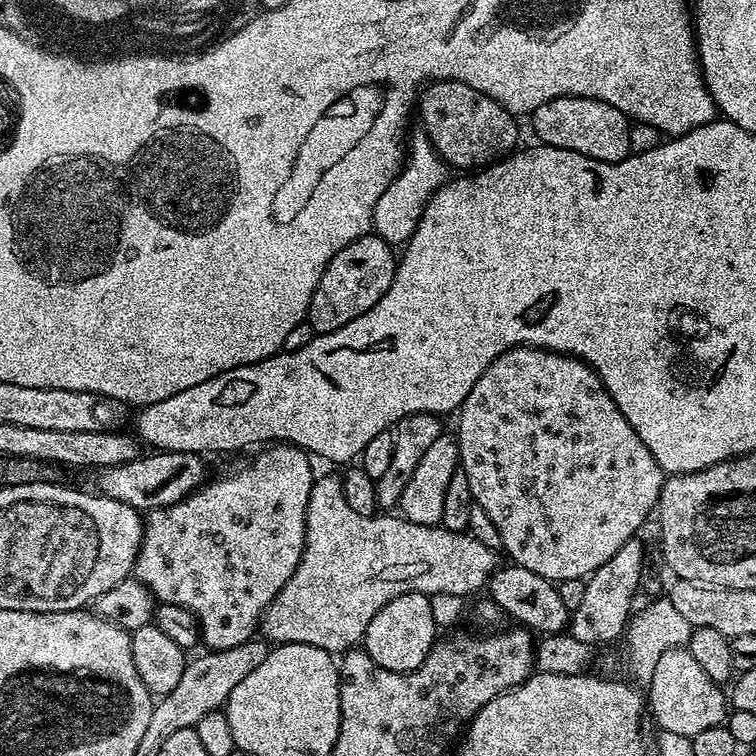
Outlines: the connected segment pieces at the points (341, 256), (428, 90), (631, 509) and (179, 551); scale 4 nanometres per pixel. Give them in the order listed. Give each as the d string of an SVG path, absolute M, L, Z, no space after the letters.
M369 234L358 237L330 258L310 298L306 323L313 333L333 332L346 326L346 322L354 322L354 318L366 314L366 310L370 310L370 306L390 290L398 263L397 253L392 252L395 252L393 245L386 243L381 236Z
M457 80L431 81L419 93L418 116L419 112L424 126L423 133L435 146L436 152L445 164L453 169L460 168L456 170L478 170L487 167L514 152L519 145L520 132L515 122L517 120L515 115L505 110L500 103L494 102L492 98L487 98L481 91L475 90L468 83Z
M512 348L503 352L497 360L486 369L482 378L474 382L474 390L466 394L464 405L458 410L460 416L460 468L470 482L470 494L474 503L482 506L486 514L498 526L498 534L502 534L502 549L513 565L526 570L534 570L534 574L542 574L542 578L559 582L570 578L585 579L605 565L610 558L626 542L630 541L640 531L648 520L648 515L657 511L660 502L660 491L664 485L666 474L654 462L654 454L646 450L646 442L634 434L630 422L622 418L622 410L614 406L614 398L606 390L604 383L589 364L583 364L574 356L566 356L562 352L547 352L544 348Z
M276 442L257 451L256 454L257 456L253 460L238 465L229 476L218 477L216 484L205 483L199 490L191 492L182 502L171 504L165 508L151 509L144 520L144 537L136 555L135 579L141 580L152 591L153 597L159 603L173 604L193 612L197 622L200 623L200 638L203 647L213 652L242 646L242 642L253 639L257 635L265 610L270 606L270 602L274 602L274 598L280 593L282 586L286 586L286 582L290 582L290 576L294 574L294 570L302 558L302 550L306 542L306 508L310 502L310 490L314 479L311 464L313 461L310 459L309 453L302 448L295 448L292 444Z

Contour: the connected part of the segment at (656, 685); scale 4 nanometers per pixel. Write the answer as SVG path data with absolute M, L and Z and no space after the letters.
M687 647L666 650L658 658L658 666L654 666L654 674L646 685L646 708L651 719L656 719L660 732L691 737L702 734L702 730L721 727L730 712L725 689L703 672Z

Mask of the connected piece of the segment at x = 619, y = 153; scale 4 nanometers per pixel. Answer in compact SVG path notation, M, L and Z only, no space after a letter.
M559 96L535 108L530 114L530 120L532 120L533 130L536 131L535 139L539 143L558 146L562 150L574 150L578 154L586 154L586 158L594 158L598 162L613 164L624 160L632 152L632 133L628 117L622 114L622 110L601 100L581 96Z

